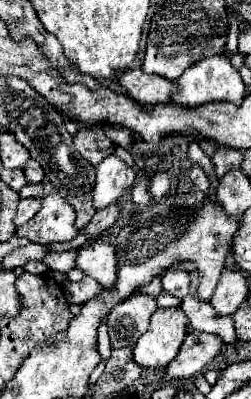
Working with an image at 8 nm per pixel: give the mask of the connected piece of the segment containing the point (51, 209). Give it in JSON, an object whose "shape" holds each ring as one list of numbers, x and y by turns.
{"shape":[[45,178,39,184,28,183,19,195,39,196,43,198,41,210,31,218,31,222,17,228,17,236,25,236,37,244,53,244,67,242,77,236,75,228,75,210,67,200,53,188,53,184]]}

